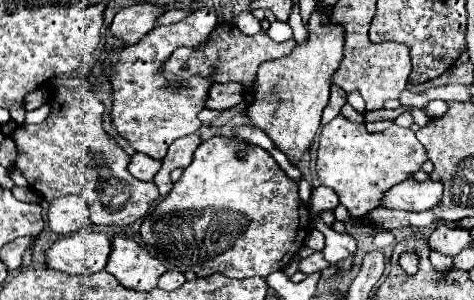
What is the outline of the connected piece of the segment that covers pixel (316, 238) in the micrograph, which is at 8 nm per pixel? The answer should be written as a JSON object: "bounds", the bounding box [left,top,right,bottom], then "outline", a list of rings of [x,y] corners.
{"bounds":[305,230,325,250],"outline":[[[311,230],[311,232],[307,234],[307,238],[305,238],[305,244],[307,244],[309,248],[313,248],[313,250],[323,250],[323,246],[325,246],[325,236],[323,236],[319,230]]]}

